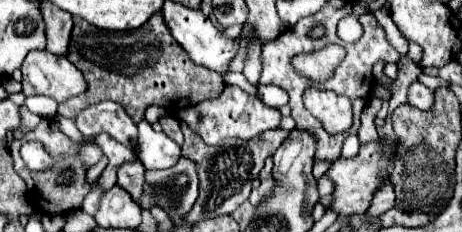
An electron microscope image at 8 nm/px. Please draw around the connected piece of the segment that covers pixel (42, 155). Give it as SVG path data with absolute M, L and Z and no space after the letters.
M30 141L30 143L22 145L22 159L28 165L28 169L32 169L32 171L44 171L46 167L52 167L54 163L62 161L62 157L48 155L46 147L38 141Z

